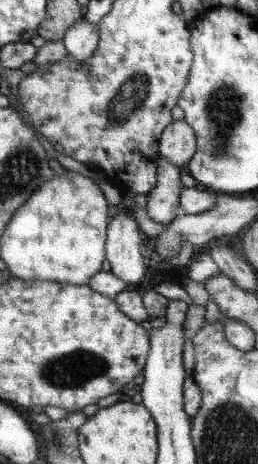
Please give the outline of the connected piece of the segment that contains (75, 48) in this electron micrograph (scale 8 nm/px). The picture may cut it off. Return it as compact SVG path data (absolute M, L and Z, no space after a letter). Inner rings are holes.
M83 19L70 29L63 42L68 47L69 55L74 59L90 61L98 53L101 40L101 28Z

